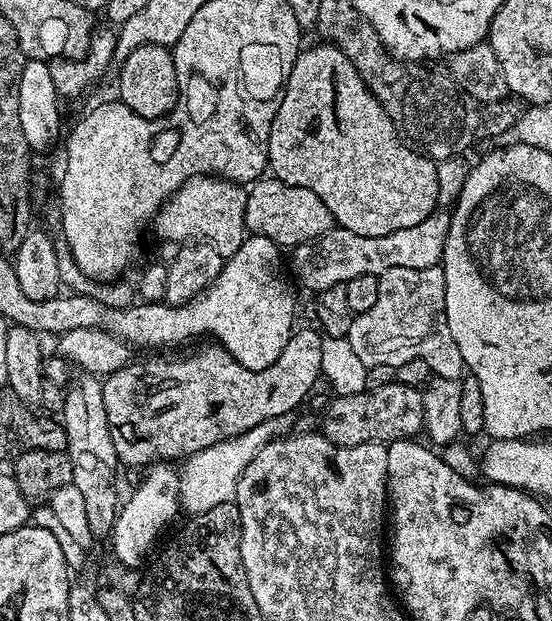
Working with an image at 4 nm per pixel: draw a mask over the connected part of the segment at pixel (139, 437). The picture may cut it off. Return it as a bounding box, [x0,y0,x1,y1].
[102,329,324,468]

